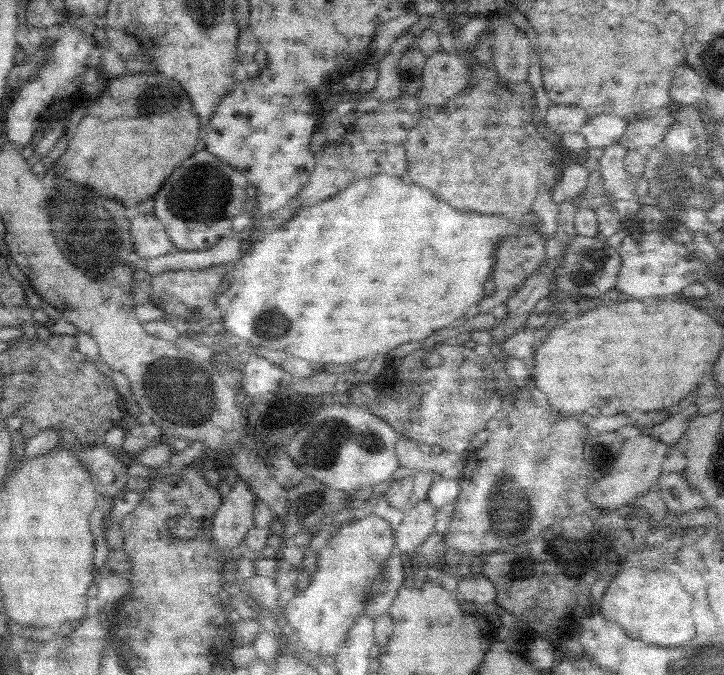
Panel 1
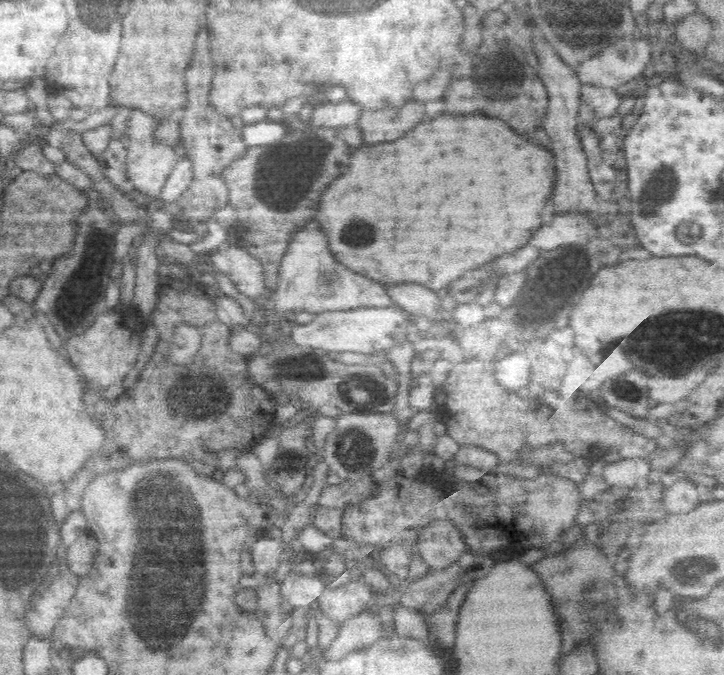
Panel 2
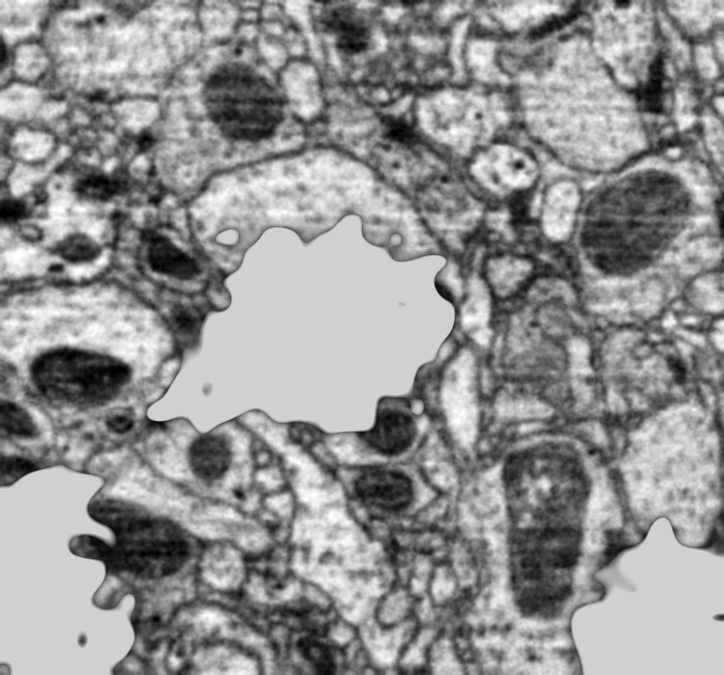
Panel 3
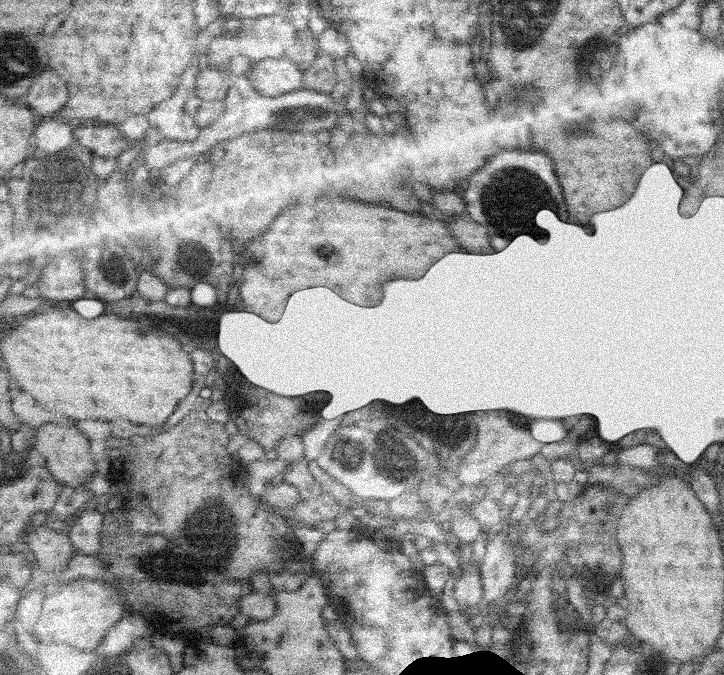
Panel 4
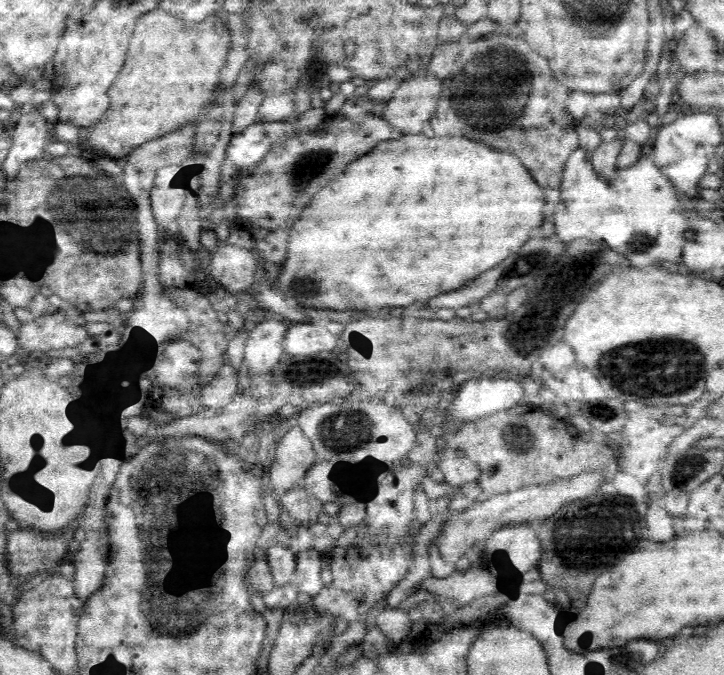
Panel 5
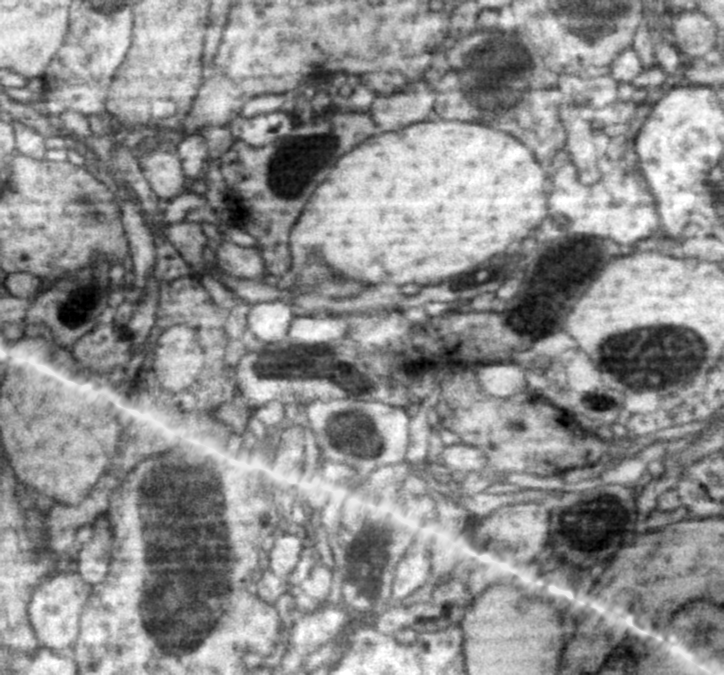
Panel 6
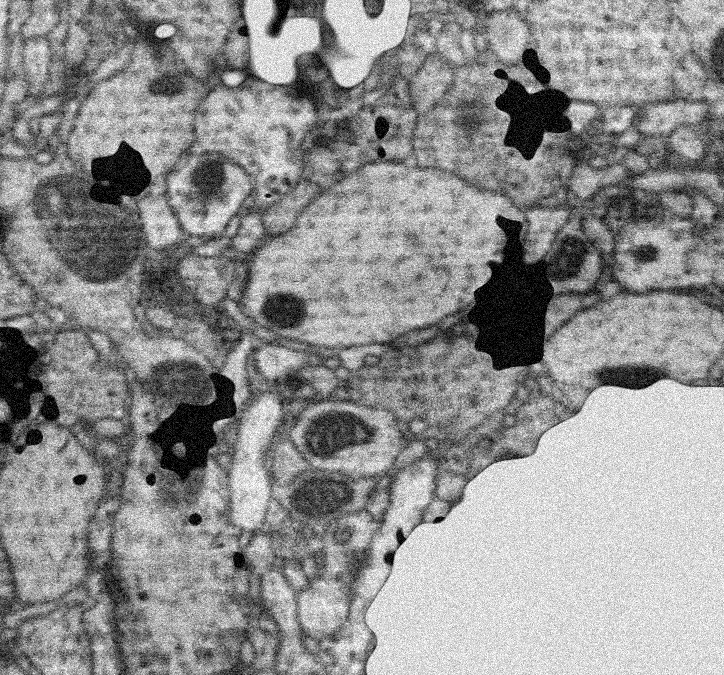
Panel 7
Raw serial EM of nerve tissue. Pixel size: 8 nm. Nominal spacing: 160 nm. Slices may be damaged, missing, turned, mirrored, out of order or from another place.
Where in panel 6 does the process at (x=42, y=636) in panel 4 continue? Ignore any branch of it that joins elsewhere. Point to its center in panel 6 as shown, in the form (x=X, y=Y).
(x=706, y=556)

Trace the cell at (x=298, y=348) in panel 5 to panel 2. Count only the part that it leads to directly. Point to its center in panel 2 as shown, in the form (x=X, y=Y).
(x=366, y=329)

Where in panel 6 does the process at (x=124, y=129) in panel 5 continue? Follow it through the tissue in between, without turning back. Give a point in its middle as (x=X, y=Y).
(x=169, y=27)

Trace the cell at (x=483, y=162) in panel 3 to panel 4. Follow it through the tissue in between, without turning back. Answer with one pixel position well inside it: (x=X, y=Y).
(x=515, y=197)

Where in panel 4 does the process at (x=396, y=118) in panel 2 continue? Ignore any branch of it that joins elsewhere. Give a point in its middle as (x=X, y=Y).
(x=275, y=76)

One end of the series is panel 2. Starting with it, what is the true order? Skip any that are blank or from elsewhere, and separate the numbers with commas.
2, 6, 5, 3, 7, 1, 4

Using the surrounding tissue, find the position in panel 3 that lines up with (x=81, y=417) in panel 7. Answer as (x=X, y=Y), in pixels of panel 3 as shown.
(x=642, y=417)

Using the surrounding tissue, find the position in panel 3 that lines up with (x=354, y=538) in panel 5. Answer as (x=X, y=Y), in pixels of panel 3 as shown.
(x=369, y=538)

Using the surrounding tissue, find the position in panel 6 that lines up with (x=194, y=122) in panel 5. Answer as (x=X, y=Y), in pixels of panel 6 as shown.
(x=188, y=119)

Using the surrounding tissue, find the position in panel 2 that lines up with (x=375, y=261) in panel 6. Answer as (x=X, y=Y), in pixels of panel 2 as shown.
(x=368, y=274)

